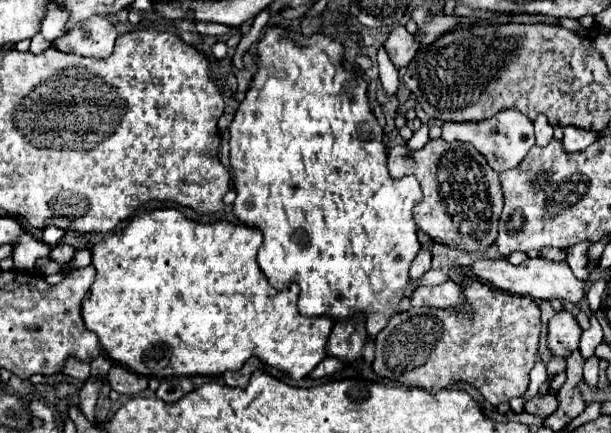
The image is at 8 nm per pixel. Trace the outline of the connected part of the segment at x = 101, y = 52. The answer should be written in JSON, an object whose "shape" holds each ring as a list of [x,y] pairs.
{"shape":[[[91,16],[59,36],[53,46],[61,52],[73,52],[89,58],[107,58],[113,52],[115,40],[115,26],[105,16]]]}

